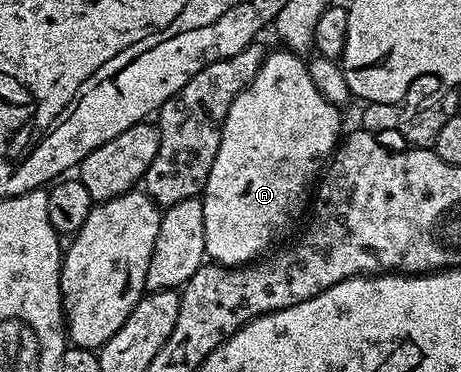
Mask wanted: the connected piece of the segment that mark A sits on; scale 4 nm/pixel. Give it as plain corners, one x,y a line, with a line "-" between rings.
280,50
280,52
269,51
265,55
258,74
244,87
242,94
238,94
238,98
234,98
234,102
226,114
222,138
218,146
218,154
214,158
214,166
210,166
210,178
206,182
202,193
204,201
204,229
206,230
206,256
209,261
229,266
253,263
261,259
262,254
267,253
273,247
271,244
275,240
282,239
295,226
296,219
300,215
302,215
301,217
305,215
306,209
310,204
310,197
314,192
314,185
317,183
326,161
336,151
336,145
341,139
340,112
341,109
337,105
326,102
326,98
322,98
322,94
318,94
318,86
314,86
314,78
310,78
308,73
308,65
299,55
287,50

